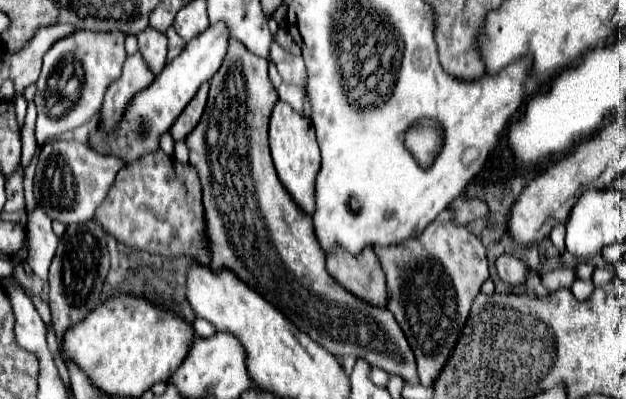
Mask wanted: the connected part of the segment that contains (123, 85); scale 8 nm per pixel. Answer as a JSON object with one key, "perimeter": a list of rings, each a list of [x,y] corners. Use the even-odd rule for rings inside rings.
{"perimeter":[[[135,52],[133,56],[127,56],[123,74],[119,80],[115,80],[103,100],[101,108],[101,120],[105,122],[107,130],[113,130],[133,94],[143,90],[143,86],[149,86],[153,82],[153,72],[149,70],[149,64],[145,58],[141,58],[141,52]]]}

